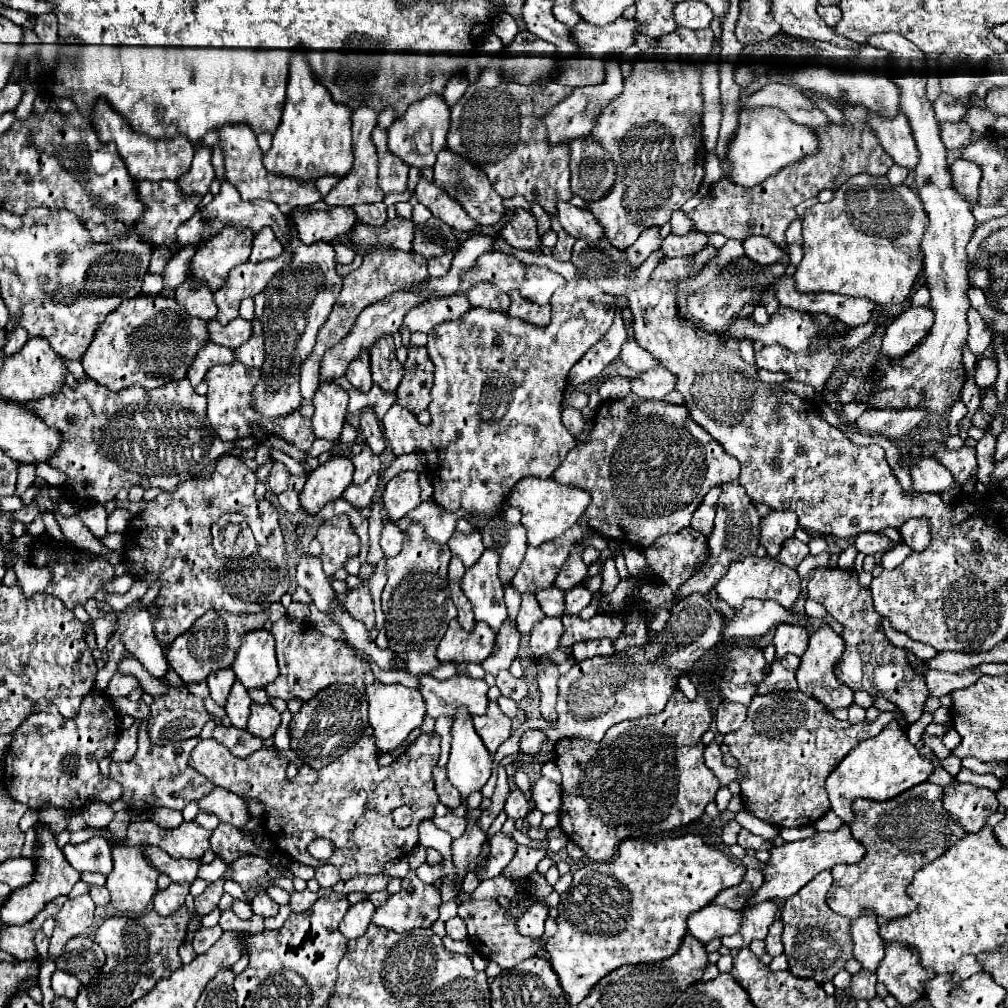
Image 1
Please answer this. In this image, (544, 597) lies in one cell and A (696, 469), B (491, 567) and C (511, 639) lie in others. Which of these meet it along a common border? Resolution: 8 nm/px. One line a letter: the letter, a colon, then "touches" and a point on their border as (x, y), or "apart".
A: touches (543, 588)
B: apart
C: apart

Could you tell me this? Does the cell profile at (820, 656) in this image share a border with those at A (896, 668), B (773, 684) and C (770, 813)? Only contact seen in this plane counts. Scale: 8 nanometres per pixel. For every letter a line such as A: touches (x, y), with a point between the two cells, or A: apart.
A: touches (836, 664)
B: touches (795, 674)
C: touches (815, 699)

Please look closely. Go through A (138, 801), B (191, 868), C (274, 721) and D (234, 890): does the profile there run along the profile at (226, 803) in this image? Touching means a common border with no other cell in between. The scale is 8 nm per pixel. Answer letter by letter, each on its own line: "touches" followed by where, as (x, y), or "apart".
A: touches (207, 794)
B: apart
C: apart
D: apart

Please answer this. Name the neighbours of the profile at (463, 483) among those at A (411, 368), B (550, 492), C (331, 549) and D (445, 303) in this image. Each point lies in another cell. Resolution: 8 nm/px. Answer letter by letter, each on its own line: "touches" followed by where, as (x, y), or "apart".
A: touches (433, 375)
B: touches (524, 479)
C: apart
D: touches (449, 320)

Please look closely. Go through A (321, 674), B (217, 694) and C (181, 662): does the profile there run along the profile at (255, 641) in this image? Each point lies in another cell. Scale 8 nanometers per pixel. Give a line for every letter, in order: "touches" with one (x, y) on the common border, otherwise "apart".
A: touches (275, 657)
B: touches (234, 673)
C: touches (240, 644)

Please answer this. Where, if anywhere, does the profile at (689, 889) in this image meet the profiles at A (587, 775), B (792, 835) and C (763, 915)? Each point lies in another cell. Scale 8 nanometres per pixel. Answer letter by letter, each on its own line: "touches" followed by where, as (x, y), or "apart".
A: touches (617, 847)
B: apart
C: apart

